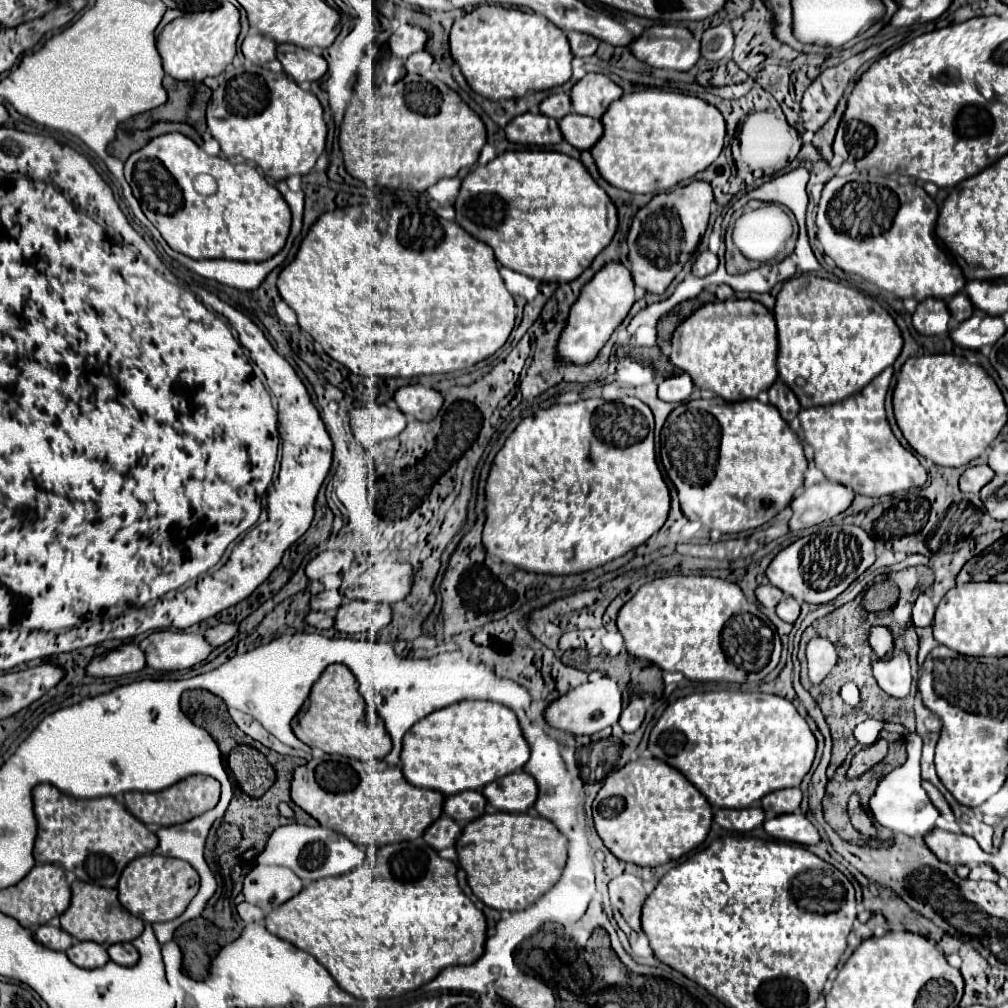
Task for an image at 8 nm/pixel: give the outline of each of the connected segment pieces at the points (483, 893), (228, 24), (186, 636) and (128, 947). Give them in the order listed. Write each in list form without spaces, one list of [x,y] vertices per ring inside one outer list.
[[[497,812],[497,814],[483,814],[475,818],[475,822],[469,822],[463,828],[459,842],[455,842],[455,850],[459,856],[459,864],[467,874],[467,882],[473,894],[485,906],[491,906],[495,910],[525,910],[561,878],[567,860],[567,838],[547,818]]]
[[[223,2],[217,10],[211,12],[185,14],[171,20],[155,40],[165,74],[183,82],[201,82],[207,76],[219,76],[227,64],[231,64],[237,52],[235,42],[239,30],[239,10],[231,2]]]
[[[161,630],[153,632],[137,644],[145,652],[147,666],[153,670],[185,670],[203,662],[211,646],[201,634]]]
[[[111,944],[107,948],[109,952],[109,958],[115,962],[115,964],[121,964],[121,966],[133,966],[139,958],[137,950],[133,948],[133,944]]]

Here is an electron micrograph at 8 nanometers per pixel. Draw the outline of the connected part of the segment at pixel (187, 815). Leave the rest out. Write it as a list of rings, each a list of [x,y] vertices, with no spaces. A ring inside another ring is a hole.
[[[187,776],[177,784],[161,790],[161,792],[125,792],[123,796],[125,806],[135,818],[143,824],[157,824],[157,826],[171,826],[187,822],[203,812],[211,810],[219,802],[219,782],[211,776]]]

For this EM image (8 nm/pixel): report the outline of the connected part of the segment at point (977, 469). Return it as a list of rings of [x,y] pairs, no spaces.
[[[983,464],[983,466],[971,466],[971,468],[967,468],[963,472],[959,488],[963,492],[979,492],[993,476],[995,476],[995,472],[987,464]]]

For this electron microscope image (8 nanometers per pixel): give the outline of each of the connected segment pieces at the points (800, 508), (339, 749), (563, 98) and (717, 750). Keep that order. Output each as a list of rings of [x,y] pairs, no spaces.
[[[810,446],[806,447],[811,463],[804,476],[803,492],[791,502],[793,516],[789,520],[789,530],[809,528],[837,516],[851,506],[851,500],[855,496],[851,488],[827,480],[823,472],[816,468],[812,450]]]
[[[331,664],[323,670],[319,680],[311,688],[311,694],[307,696],[303,712],[293,722],[293,732],[307,746],[321,748],[327,754],[357,758],[363,762],[383,760],[391,750],[389,734],[377,734],[367,726],[365,700],[359,694],[353,672],[343,664]]]
[[[551,94],[539,104],[539,110],[541,110],[541,114],[547,114],[549,118],[559,120],[559,118],[569,114],[571,100],[569,100],[567,94]]]
[[[735,689],[695,692],[671,702],[653,726],[647,746],[655,758],[677,768],[713,808],[729,809],[753,806],[769,792],[799,786],[813,764],[815,748],[815,736],[789,700],[775,694]]]

